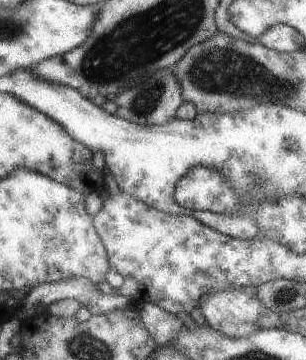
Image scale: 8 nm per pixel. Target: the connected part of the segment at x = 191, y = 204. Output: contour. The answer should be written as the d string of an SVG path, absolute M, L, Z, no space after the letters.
M197 166L177 182L175 201L184 208L229 212L235 215L238 200L218 171Z

